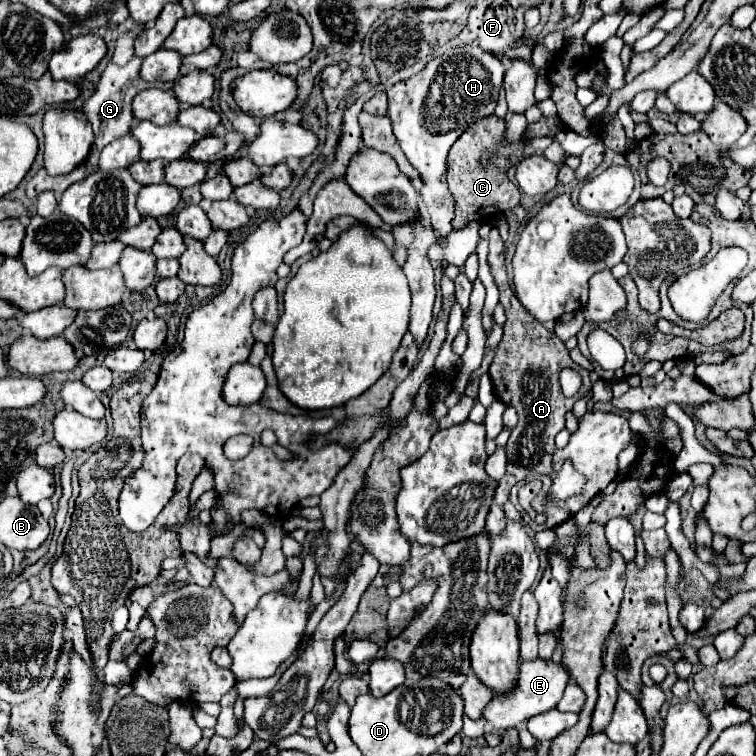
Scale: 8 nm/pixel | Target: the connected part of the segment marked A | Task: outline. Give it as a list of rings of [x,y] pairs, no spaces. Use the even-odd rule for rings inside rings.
[[[493,226],[489,232],[489,266],[491,266],[493,278],[499,286],[507,324],[511,324],[511,328],[505,328],[501,354],[497,354],[493,358],[493,362],[489,366],[489,376],[491,376],[497,400],[501,400],[505,406],[515,408],[517,416],[519,416],[519,422],[513,428],[513,432],[505,444],[507,472],[495,488],[495,504],[499,504],[499,506],[503,506],[509,500],[511,486],[517,484],[519,480],[525,480],[527,476],[531,476],[531,472],[541,472],[541,470],[553,472],[551,458],[555,452],[555,436],[561,428],[565,428],[567,410],[571,410],[573,404],[591,388],[589,372],[583,370],[581,366],[577,366],[569,358],[565,344],[555,336],[555,332],[547,330],[541,322],[529,318],[525,314],[525,310],[521,308],[521,304],[515,298],[515,294],[509,286],[509,280],[507,280],[503,250],[505,250],[505,244],[499,238],[499,230]],[[563,368],[571,368],[571,370],[579,372],[583,378],[583,386],[581,386],[579,394],[575,394],[571,398],[567,398],[559,386],[559,372]]]

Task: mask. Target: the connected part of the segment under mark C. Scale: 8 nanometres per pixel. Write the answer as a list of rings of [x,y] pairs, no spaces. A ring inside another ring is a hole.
[[[497,116],[481,118],[473,122],[451,146],[447,156],[447,186],[457,200],[457,216],[453,218],[453,230],[465,228],[471,220],[481,218],[483,208],[491,208],[495,214],[503,214],[519,204],[521,192],[519,188],[507,178],[507,170],[523,160],[523,146],[525,140],[537,136],[555,136],[563,128],[563,122],[557,118],[541,118],[539,122],[527,124],[519,142],[505,142],[505,120]],[[485,148],[493,148],[495,154],[489,158],[487,164],[481,162],[481,152]]]

